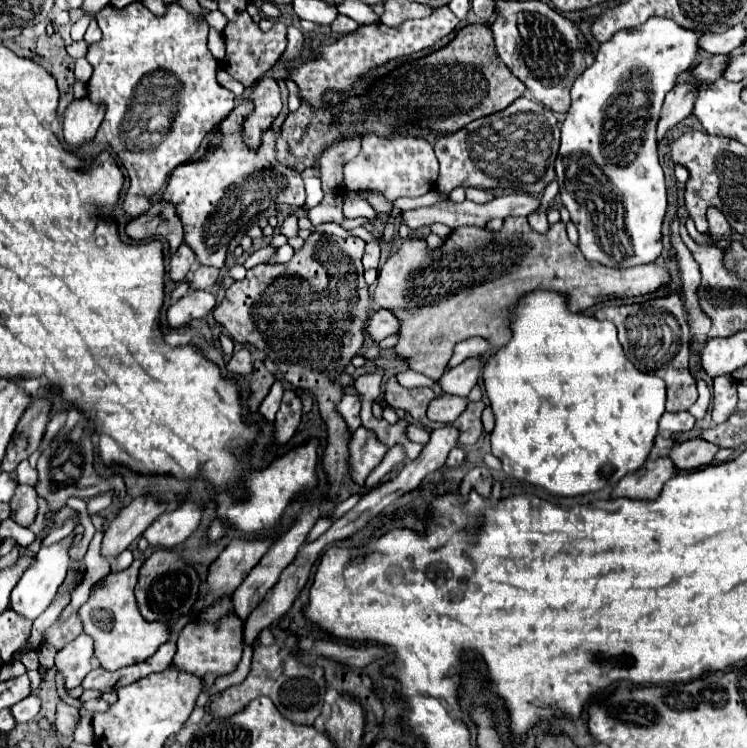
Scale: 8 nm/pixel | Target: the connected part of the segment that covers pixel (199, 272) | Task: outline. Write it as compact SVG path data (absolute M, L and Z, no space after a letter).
M201 265L201 267L199 267L199 269L195 269L195 273L191 275L189 287L191 287L191 289L209 289L209 287L213 287L213 285L215 285L217 277L219 277L219 269Z

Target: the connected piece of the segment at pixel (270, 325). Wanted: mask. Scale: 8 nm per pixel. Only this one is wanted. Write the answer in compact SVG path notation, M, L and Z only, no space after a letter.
M311 233L309 241L301 249L295 251L291 261L285 265L257 265L251 271L247 271L247 277L243 281L235 281L227 291L221 305L213 309L213 317L219 325L227 329L231 339L253 345L255 349L263 351L263 355L273 361L273 365L279 369L279 373L293 385L309 389L317 395L321 417L327 423L327 447L323 453L323 471L327 479L341 477L343 481L349 479L347 471L347 443L351 439L351 433L347 433L347 427L339 413L335 411L337 401L343 397L343 391L335 383L337 377L345 371L349 361L355 357L355 353L361 349L365 341L365 323L369 315L369 291L363 279L362 258L365 241L361 238L350 236L347 239L335 239L335 241L317 241L321 239L321 233Z

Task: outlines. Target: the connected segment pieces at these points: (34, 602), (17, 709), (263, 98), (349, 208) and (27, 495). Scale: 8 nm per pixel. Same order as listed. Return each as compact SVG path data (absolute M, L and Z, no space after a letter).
M77 525L71 535L67 535L65 539L49 545L49 547L41 547L39 555L37 555L37 561L23 573L23 577L19 579L19 583L15 585L13 593L11 593L11 609L17 611L19 615L27 617L27 619L37 619L47 607L49 603L53 601L57 589L61 587L61 583L65 581L67 577L67 571L69 571L69 563L71 563L71 557L69 557L69 547L73 543L73 537L76 534L82 533L84 530L82 525Z
M29 695L19 705L13 705L11 713L13 713L17 723L25 723L25 721L31 721L39 713L39 709L41 709L41 697L39 695Z
M261 77L249 91L247 99L253 103L253 111L241 125L241 139L251 149L259 149L263 131L269 131L281 111L281 95L273 77Z
M357 197L357 199L343 201L343 215L345 217L365 217L365 219L373 219L377 213L373 211L373 207L365 199Z
M17 485L9 505L11 505L11 519L21 527L27 527L27 523L35 521L37 493L31 485Z

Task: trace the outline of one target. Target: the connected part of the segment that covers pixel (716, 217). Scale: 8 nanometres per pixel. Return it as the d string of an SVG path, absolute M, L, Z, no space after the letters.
M711 207L707 211L707 219L709 219L709 233L715 237L715 239L727 239L729 233L731 233L731 227L727 223L727 219L715 209Z

